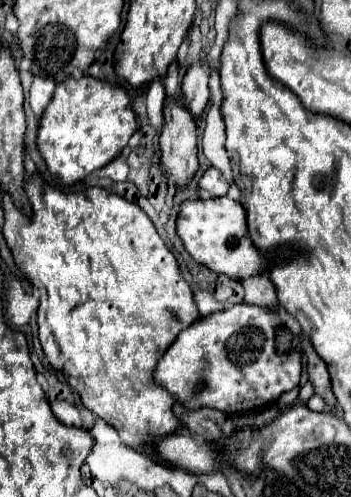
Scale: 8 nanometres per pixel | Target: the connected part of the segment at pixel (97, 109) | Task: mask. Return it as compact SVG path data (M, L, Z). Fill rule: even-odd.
M83 75L79 81L67 79L57 85L41 117L37 145L51 177L61 185L73 185L121 155L135 131L137 115L127 91L91 75Z

